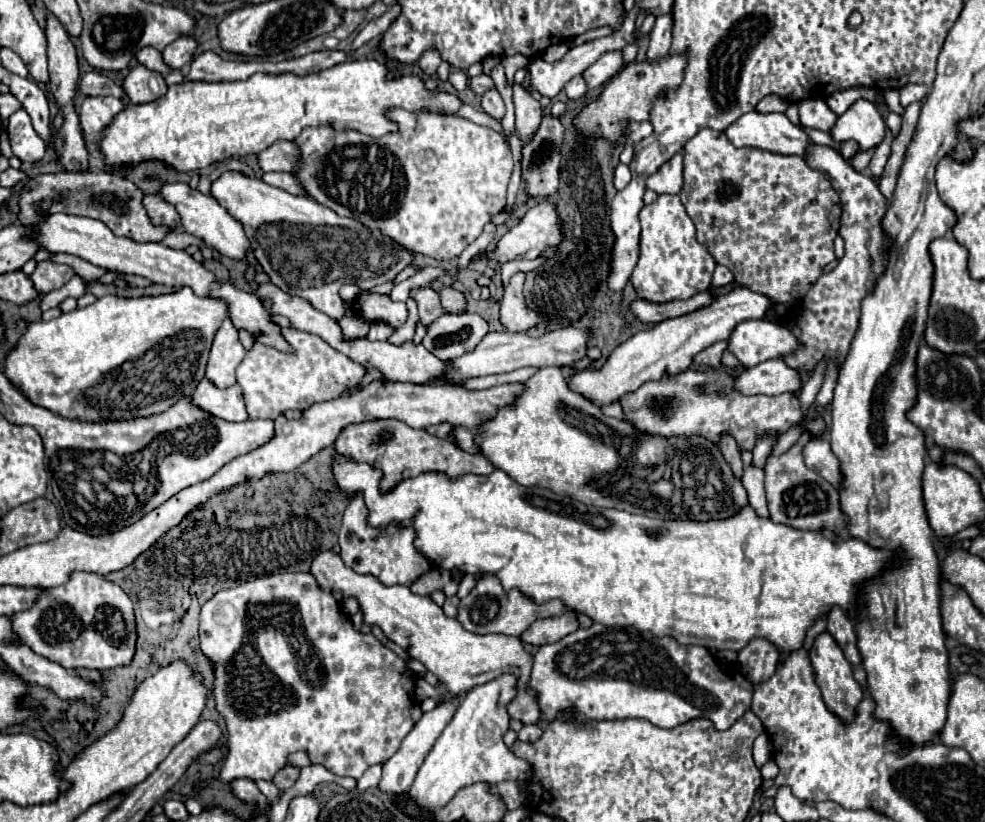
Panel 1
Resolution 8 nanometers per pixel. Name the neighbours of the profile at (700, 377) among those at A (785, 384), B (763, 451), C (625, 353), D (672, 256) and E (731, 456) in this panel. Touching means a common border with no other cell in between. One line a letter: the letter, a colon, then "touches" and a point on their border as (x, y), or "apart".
A: touches (757, 393)
B: touches (762, 436)
C: touches (654, 380)
D: apart
E: touches (731, 436)

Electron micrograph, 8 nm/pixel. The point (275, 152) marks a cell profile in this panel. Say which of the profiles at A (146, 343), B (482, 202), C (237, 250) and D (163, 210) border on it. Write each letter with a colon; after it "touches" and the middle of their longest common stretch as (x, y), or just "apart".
A: apart
B: touches (299, 155)
C: apart
D: apart

